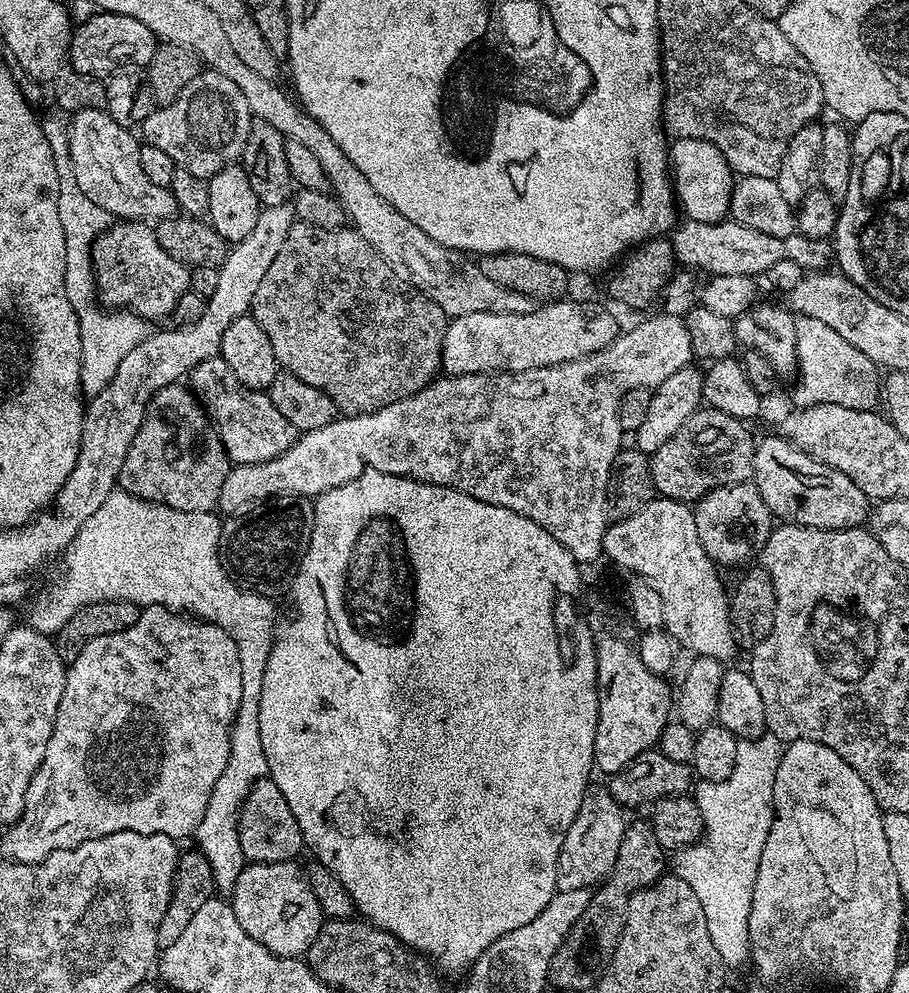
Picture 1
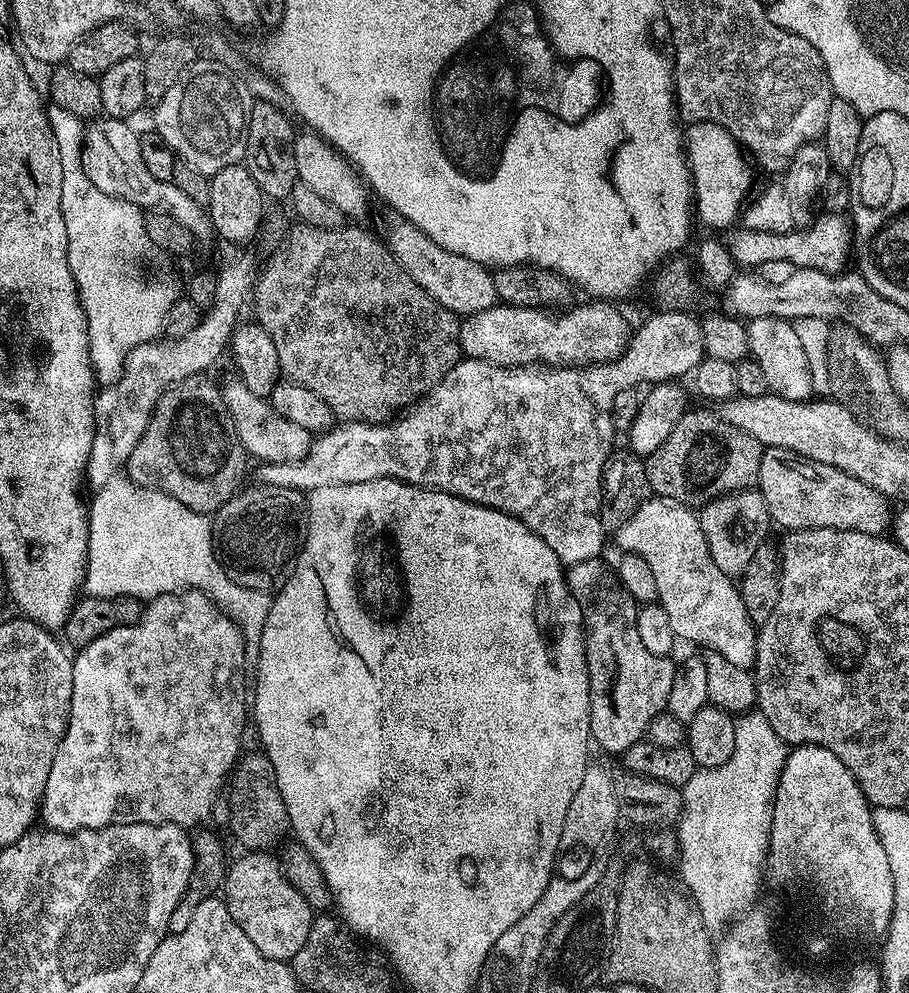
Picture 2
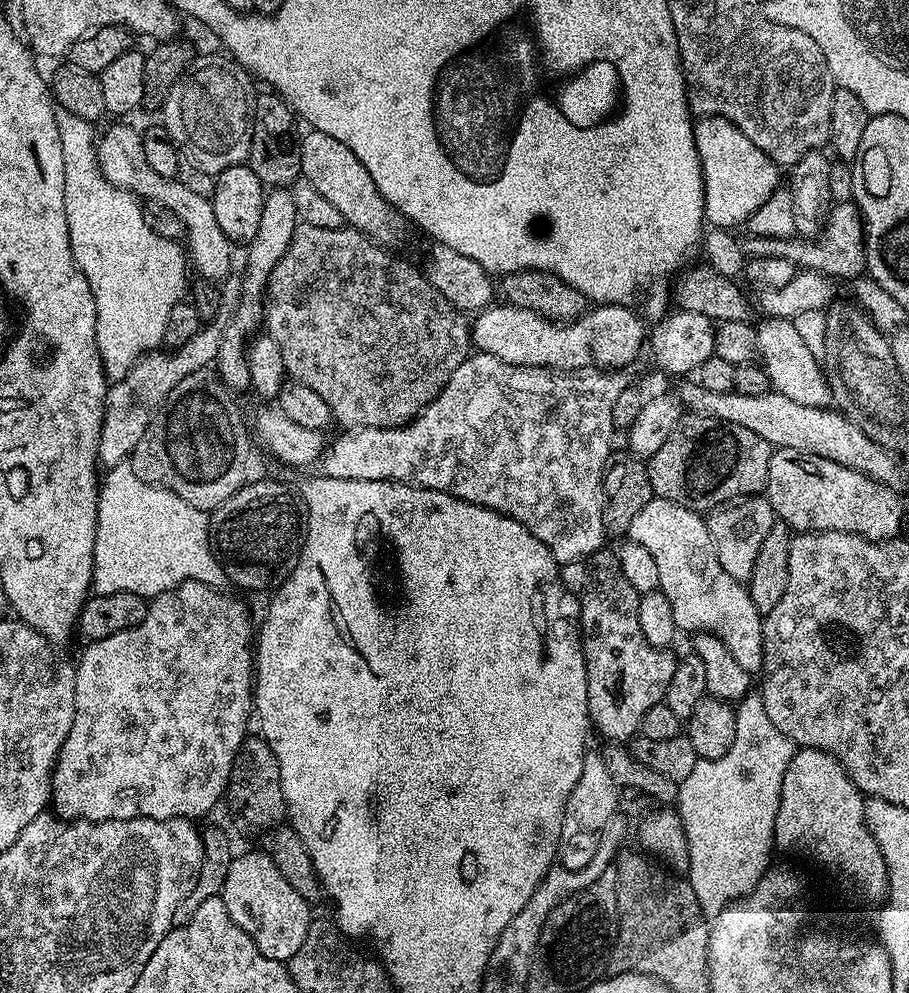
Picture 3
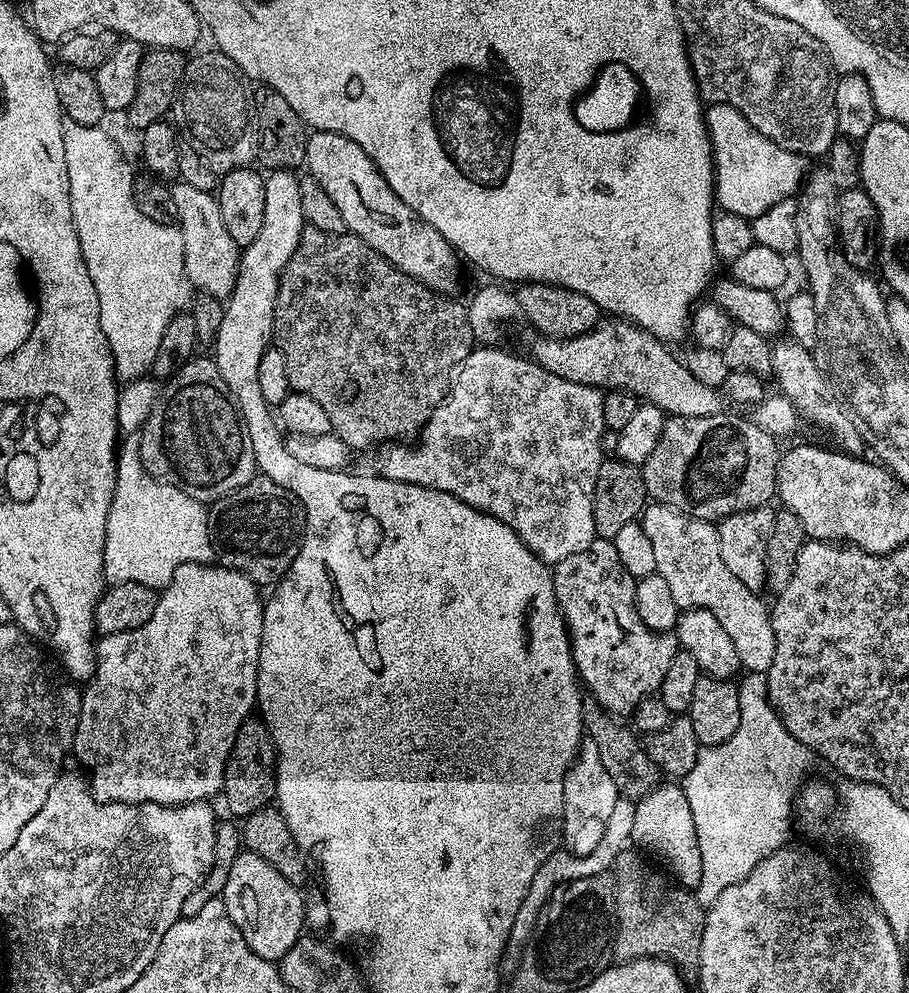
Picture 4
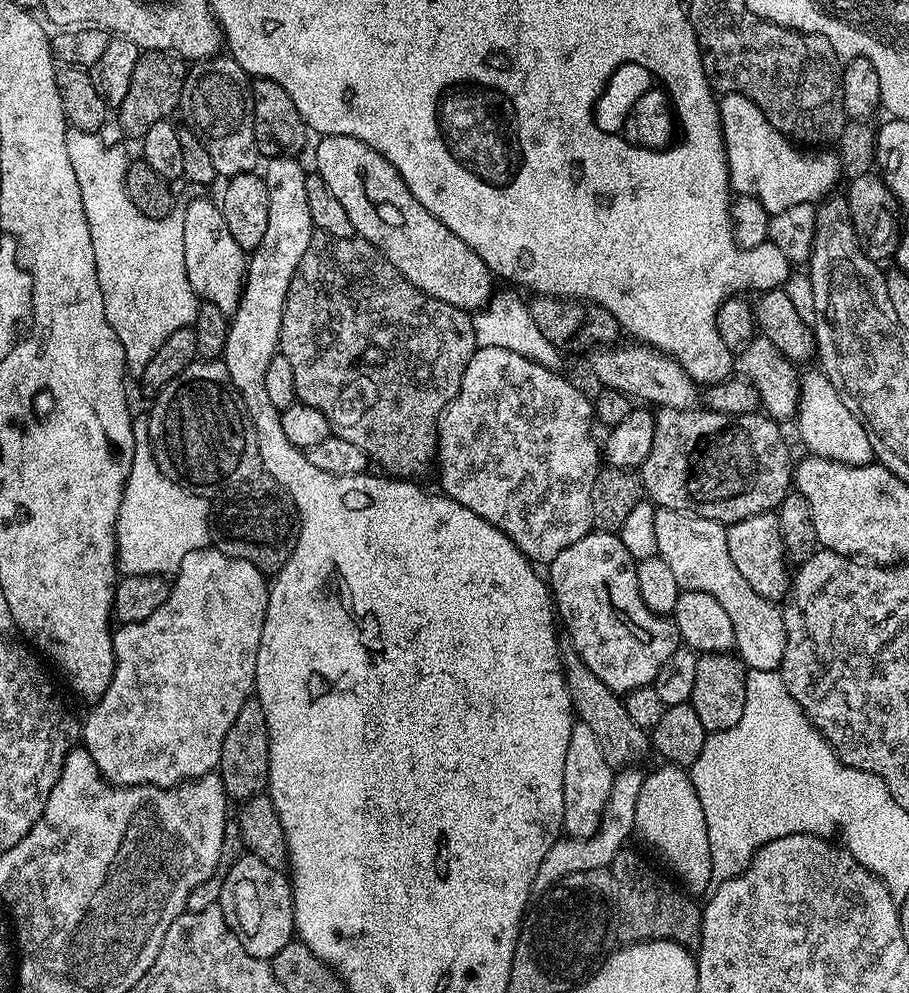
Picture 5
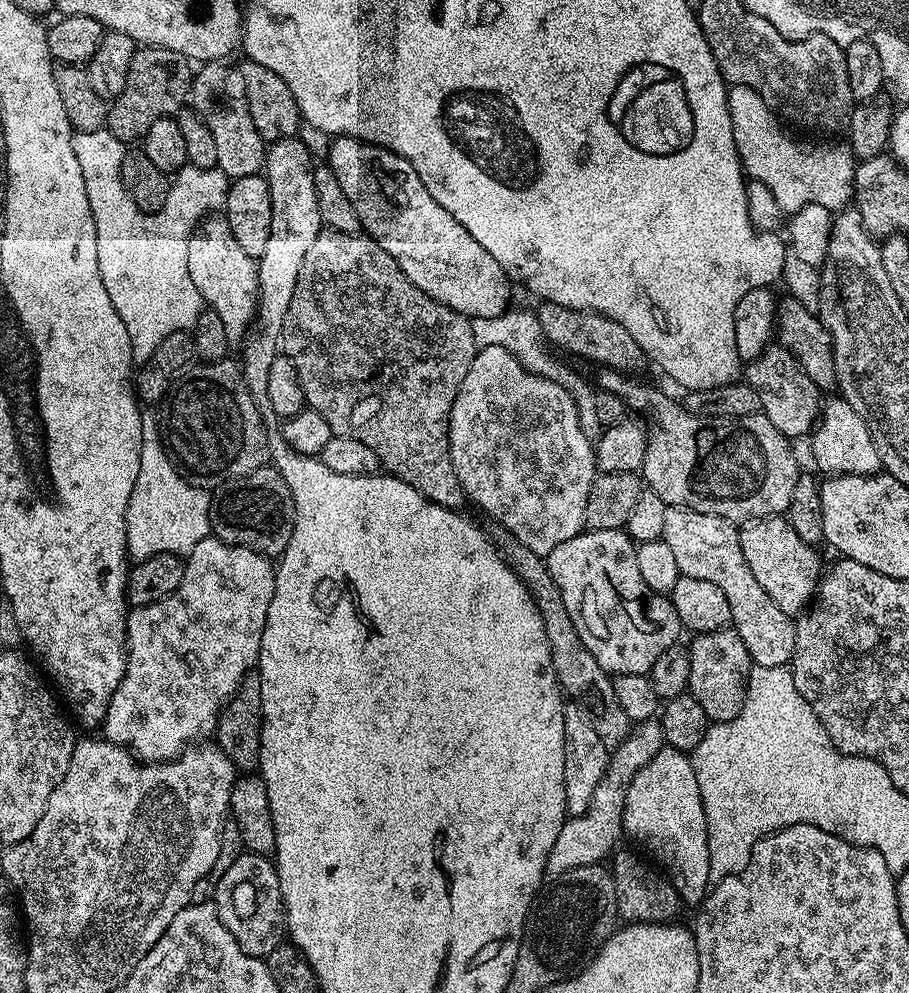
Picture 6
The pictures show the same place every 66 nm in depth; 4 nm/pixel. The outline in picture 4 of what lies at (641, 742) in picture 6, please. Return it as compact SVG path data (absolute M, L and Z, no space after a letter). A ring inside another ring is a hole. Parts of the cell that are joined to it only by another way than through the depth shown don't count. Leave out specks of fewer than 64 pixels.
M622 798L614 802L614 810L610 814L610 822L606 822L606 830L599 840L598 846L590 850L590 854L585 856L575 856L574 853L567 850L557 850L538 866L538 874L534 874L534 882L530 882L530 890L526 890L526 898L522 898L522 906L518 906L518 914L514 918L514 926L508 935L508 947L506 949L507 959L512 962L519 961L521 951L528 939L532 936L532 931L536 925L538 914L542 906L547 902L554 889L562 884L568 884L578 878L590 878L603 872L608 872L612 864L618 858L618 854L629 847L632 840L632 831L634 830L634 810L636 809L636 800L632 798Z

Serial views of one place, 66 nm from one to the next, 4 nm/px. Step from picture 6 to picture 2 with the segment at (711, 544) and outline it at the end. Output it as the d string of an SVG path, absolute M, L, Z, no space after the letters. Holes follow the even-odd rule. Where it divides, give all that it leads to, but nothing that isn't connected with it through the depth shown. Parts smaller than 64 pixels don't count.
M653 495L616 529L614 539L621 553L642 558L646 566L650 566L658 586L656 600L670 618L676 638L722 654L722 658L734 662L734 666L751 669L755 665L757 627L748 616L737 581L714 566L699 515L689 505Z

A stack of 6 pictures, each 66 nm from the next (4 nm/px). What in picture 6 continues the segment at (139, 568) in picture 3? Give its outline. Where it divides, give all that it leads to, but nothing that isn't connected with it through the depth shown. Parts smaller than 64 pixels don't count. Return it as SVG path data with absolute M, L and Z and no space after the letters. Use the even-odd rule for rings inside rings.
M144 410L141 411L140 417L142 418L140 465L138 478L134 482L134 490L130 494L130 502L126 510L128 554L136 562L167 552L187 554L195 544L209 536L212 527L208 517L212 505L209 493L204 493L207 491L197 486L191 479L183 480L180 477L181 469L166 451L166 444L161 436L162 424L161 421L160 424L156 421L155 414Z

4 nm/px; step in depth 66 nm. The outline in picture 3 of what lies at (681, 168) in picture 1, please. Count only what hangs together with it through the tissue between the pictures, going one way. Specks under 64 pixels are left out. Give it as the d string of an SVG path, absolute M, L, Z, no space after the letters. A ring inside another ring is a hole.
M701 116L693 123L692 133L700 159L700 170L704 175L705 221L713 228L729 230L736 230L739 224L747 225L752 219L754 210L758 210L758 206L762 206L762 202L766 202L766 198L770 198L770 194L774 194L777 188L781 187L781 169L765 152L758 150L758 146L754 146L754 142L750 142L750 138L746 138L746 134L738 130L738 126L734 126L726 118Z

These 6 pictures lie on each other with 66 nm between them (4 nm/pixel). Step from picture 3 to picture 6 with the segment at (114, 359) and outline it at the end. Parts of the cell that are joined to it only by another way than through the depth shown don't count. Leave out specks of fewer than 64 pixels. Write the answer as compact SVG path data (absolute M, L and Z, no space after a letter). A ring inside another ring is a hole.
M103 127L93 132L73 131L72 145L74 158L78 158L78 166L82 170L82 182L86 182L86 198L90 198L94 230L98 234L98 270L102 274L102 286L106 286L106 294L110 294L110 302L114 302L114 310L118 312L118 318L122 318L126 334L130 334L133 361L137 365L145 364L150 354L154 354L154 350L158 350L158 346L162 346L162 341L170 338L170 334L188 332L196 327L202 311L202 301L198 286L190 282L190 270L186 262L188 243L201 220L223 209L230 180L217 167L185 166L175 173L168 185L164 209L158 214L149 214L141 212L140 207L128 197L120 181L120 167L126 151L125 141L114 138L114 134Z

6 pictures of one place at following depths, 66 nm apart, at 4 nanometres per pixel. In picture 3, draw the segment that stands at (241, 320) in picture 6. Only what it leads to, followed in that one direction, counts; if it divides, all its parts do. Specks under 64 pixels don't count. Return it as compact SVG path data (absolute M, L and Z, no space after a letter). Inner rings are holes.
M116 122L113 128L102 132L96 142L96 160L100 164L100 173L116 188L124 188L141 201L161 204L163 208L169 208L174 214L178 214L190 240L192 236L190 264L195 275L201 280L223 281L229 275L227 272L232 264L234 245L226 238L226 234L222 234L218 218L214 218L211 199L194 194L194 190L188 189L179 178L171 180L154 174L152 167L146 163L146 154L142 154L140 137L139 131L127 128L124 122Z

